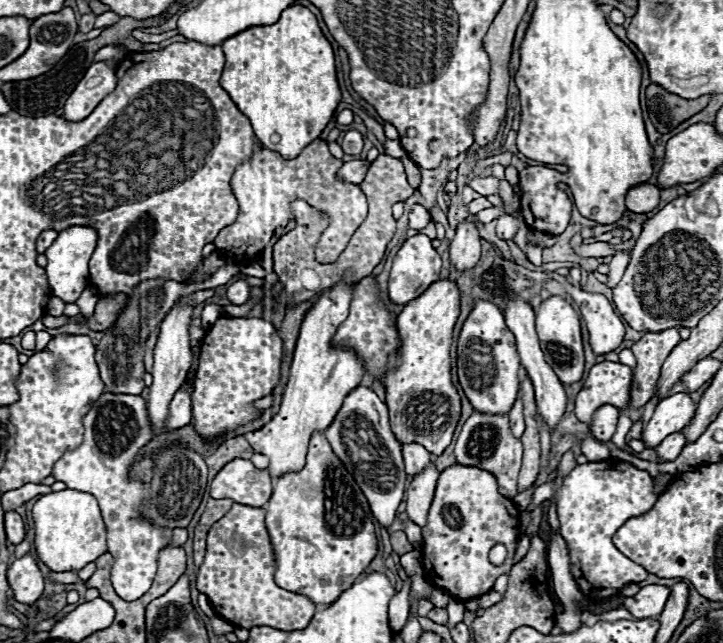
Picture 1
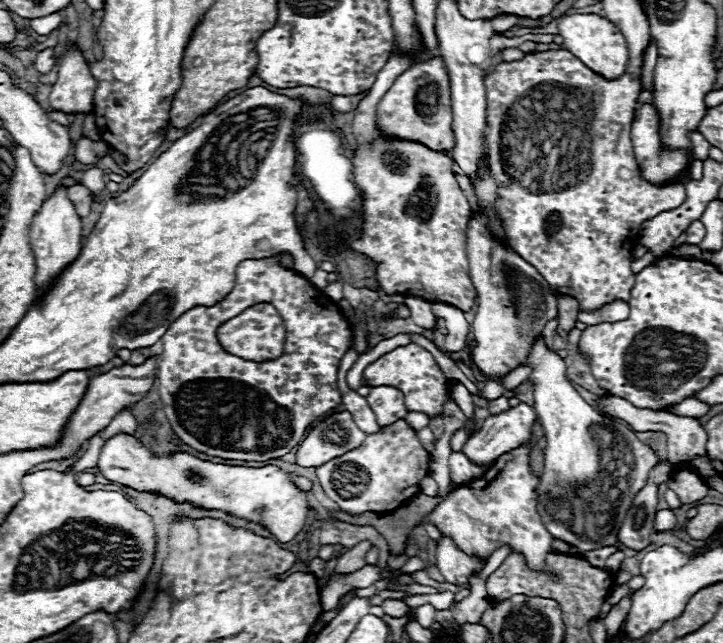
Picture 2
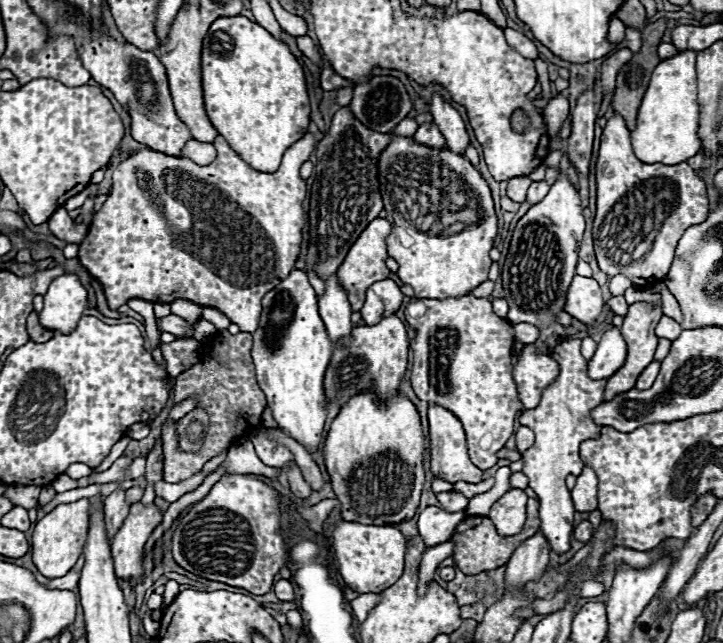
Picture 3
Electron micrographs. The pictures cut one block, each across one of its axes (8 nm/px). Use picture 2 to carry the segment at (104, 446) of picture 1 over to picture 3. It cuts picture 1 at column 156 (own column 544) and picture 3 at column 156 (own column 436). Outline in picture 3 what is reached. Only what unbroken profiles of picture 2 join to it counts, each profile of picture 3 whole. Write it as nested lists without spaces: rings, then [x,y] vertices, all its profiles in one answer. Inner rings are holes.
[[[136,502],[130,506],[130,514],[112,540],[112,558],[118,578],[142,576],[142,548],[152,536],[154,528],[162,522],[162,510],[156,504]]]

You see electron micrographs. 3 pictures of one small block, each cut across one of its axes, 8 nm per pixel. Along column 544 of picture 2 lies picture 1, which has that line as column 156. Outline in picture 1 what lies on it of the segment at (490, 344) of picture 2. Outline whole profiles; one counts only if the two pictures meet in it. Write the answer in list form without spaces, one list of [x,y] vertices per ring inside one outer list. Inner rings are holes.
[[[146,280],[140,286],[134,288],[130,294],[130,302],[124,308],[124,312],[118,316],[118,322],[114,328],[104,332],[104,338],[96,346],[96,362],[100,368],[100,376],[106,384],[106,392],[114,394],[140,394],[144,390],[144,344],[150,332],[156,328],[158,322],[164,320],[164,316],[182,300],[182,296],[188,296],[186,288],[190,284],[180,284],[172,280]]]

